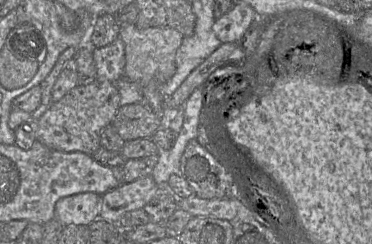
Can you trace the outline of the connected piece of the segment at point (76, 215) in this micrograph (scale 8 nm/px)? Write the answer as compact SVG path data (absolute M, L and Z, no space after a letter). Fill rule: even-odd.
M93 192L78 193L59 199L54 217L64 226L90 225L99 217L101 195Z

